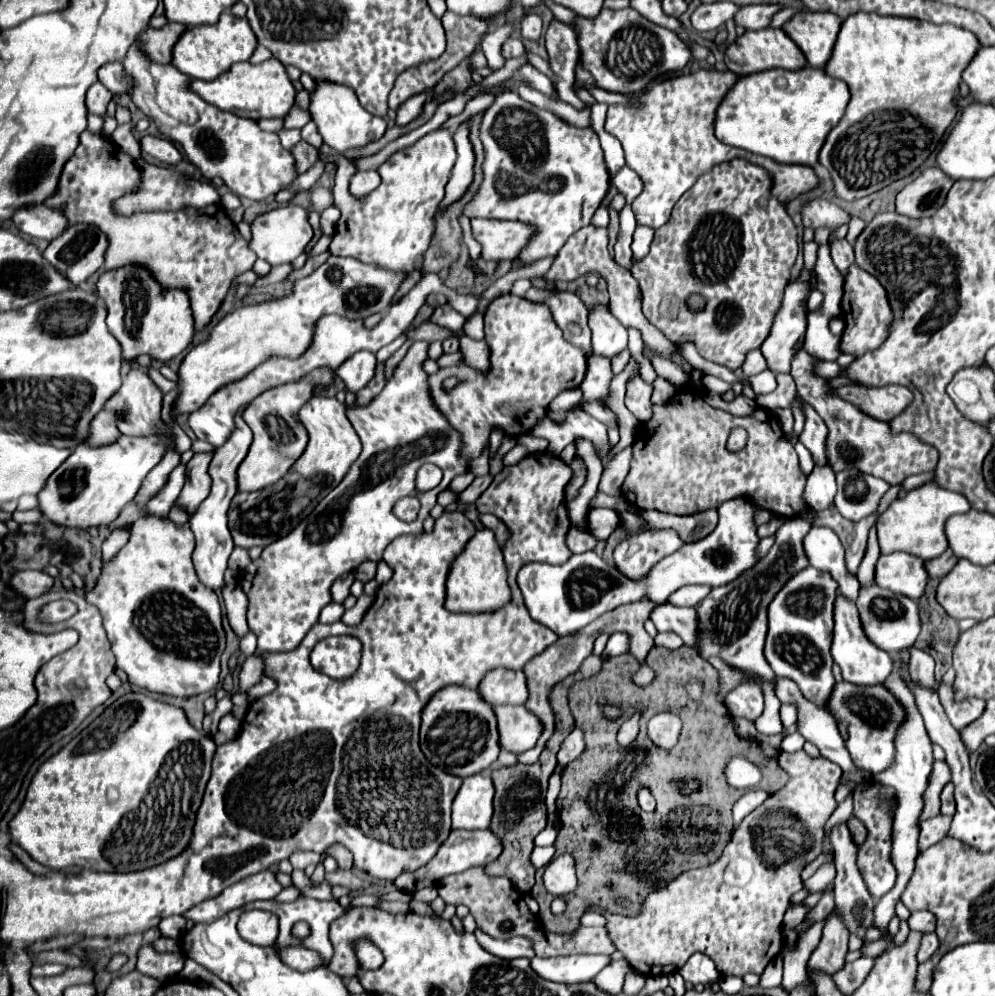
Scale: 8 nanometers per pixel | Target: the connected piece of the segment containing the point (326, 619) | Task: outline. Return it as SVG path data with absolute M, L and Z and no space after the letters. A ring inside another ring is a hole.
M330 602L324 610L322 610L322 622L324 624L332 624L332 622L338 622L344 614L344 606L342 604L336 604L336 602Z

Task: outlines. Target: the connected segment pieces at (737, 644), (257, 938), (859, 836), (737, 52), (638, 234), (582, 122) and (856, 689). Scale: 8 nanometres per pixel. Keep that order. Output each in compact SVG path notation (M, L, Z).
M804 518L784 520L774 536L774 546L760 560L760 564L756 564L756 568L750 568L748 572L744 572L744 576L738 576L732 584L714 588L696 606L700 616L700 656L718 656L738 670L752 672L768 682L774 682L774 672L762 652L768 632L768 604L796 572L808 566L808 558L804 556L802 546L808 530L810 522Z
M264 910L244 912L238 920L238 932L244 940L258 946L276 946L278 918Z
M850 818L850 820L848 820L848 828L850 828L850 832L852 832L854 842L860 846L860 844L864 842L864 838L866 838L866 828L864 828L864 824L862 824L860 820L856 820L856 818Z
M764 28L756 32L744 32L740 38L736 38L734 44L726 50L726 66L728 70L736 72L738 76L770 70L770 68L784 68L784 70L800 70L806 66L804 52L790 40L782 28Z
M641 225L636 227L631 244L635 259L642 259L649 252L650 244L654 238L654 232L655 230L650 227Z
M524 82L516 88L516 92L518 92L526 102L532 102L532 104L534 104L534 106L538 106L538 108L544 108L544 110L553 112L573 126L589 128L591 125L589 119L591 108L589 110L589 107L579 111L567 102L557 98L552 99L550 96L544 96L542 92L538 92L538 90L534 90L534 88L526 86Z
M838 682L830 698L830 712L836 716L840 732L844 730L846 748L858 768L870 770L872 774L890 768L896 754L894 738L900 724L904 724L906 720L906 712L904 706L896 698L892 698L892 692L888 692L888 688Z

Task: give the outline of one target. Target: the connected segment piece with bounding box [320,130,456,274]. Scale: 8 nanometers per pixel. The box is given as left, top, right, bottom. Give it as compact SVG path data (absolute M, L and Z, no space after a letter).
M434 130L430 134L426 134L424 138L420 138L418 142L414 142L412 146L395 152L378 168L378 174L382 176L382 184L364 200L354 198L348 192L348 184L350 184L350 176L356 174L356 166L346 160L341 155L328 155L320 159L323 161L334 161L336 165L336 186L334 186L334 206L342 212L338 224L336 224L336 232L334 238L330 242L330 254L332 256L352 256L364 264L374 264L376 268L384 268L384 270L398 270L404 274L410 274L412 270L422 270L422 260L424 260L424 252L430 246L430 240L434 236L436 230L436 212L440 206L440 200L444 198L444 186L448 184L450 178L450 170L456 162L456 146L454 146L454 138L448 130Z

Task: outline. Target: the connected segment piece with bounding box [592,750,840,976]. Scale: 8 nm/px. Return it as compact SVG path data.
M798 750L794 754L782 752L778 762L790 774L788 784L768 796L762 806L758 806L752 814L742 820L718 862L706 868L688 870L676 880L648 894L642 906L642 914L636 918L608 914L600 908L592 908L592 912L600 912L608 918L608 934L614 946L624 952L626 960L634 970L644 976L670 974L680 970L692 954L702 952L716 964L722 976L744 976L748 972L762 974L766 964L780 954L784 944L782 918L790 904L790 896L802 890L800 872L822 850L824 824L828 822L836 806L834 790L840 778L840 768L838 764L824 760L824 756L812 758L804 750Z

